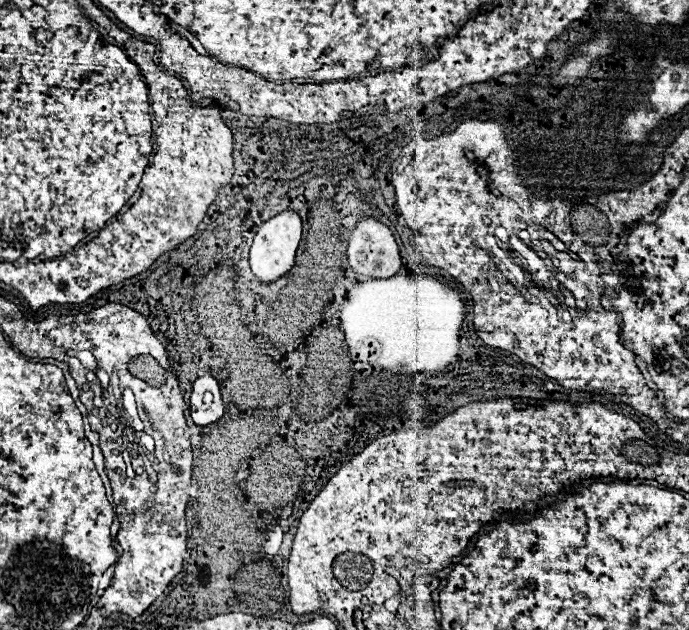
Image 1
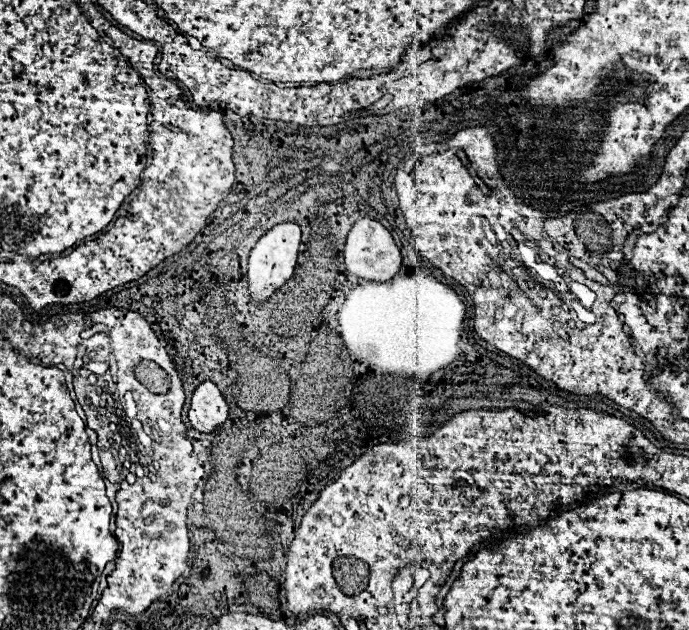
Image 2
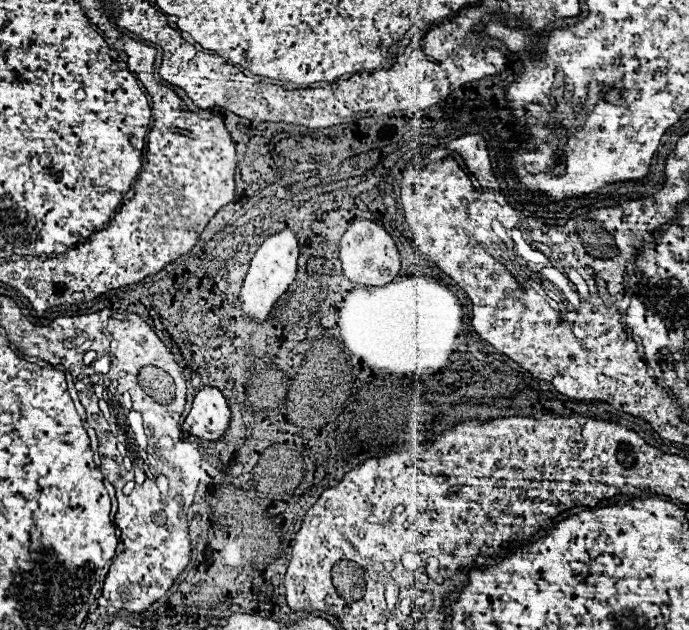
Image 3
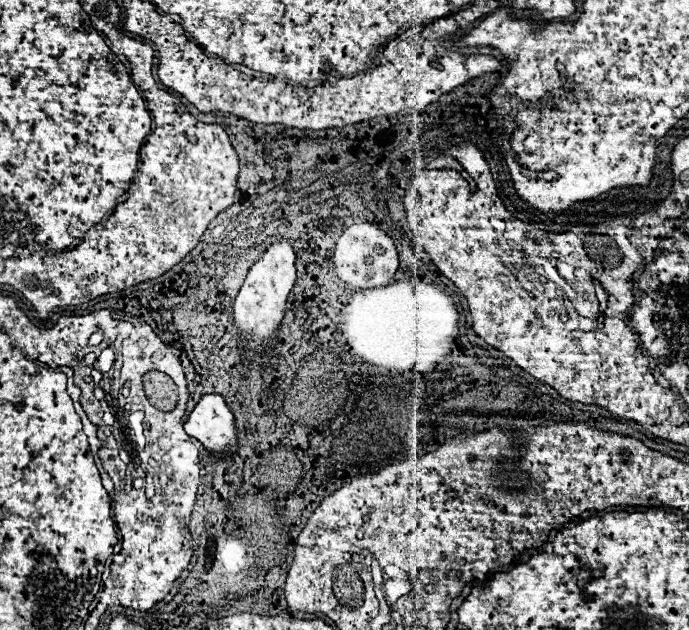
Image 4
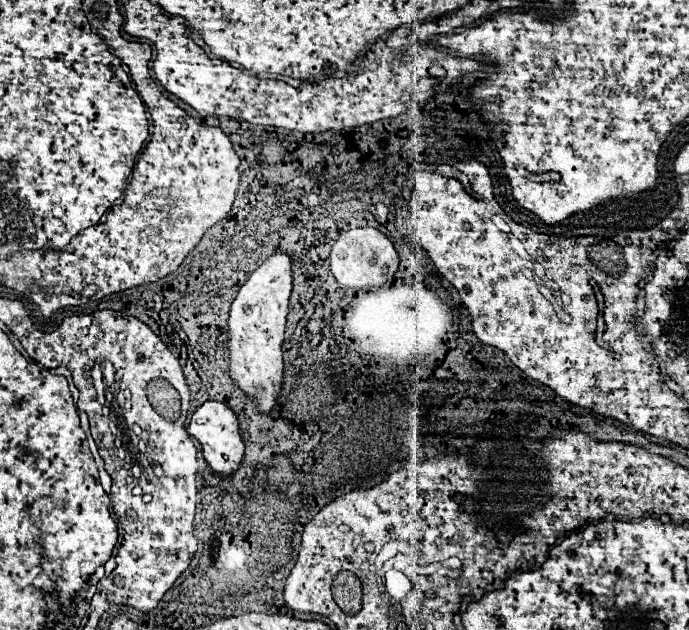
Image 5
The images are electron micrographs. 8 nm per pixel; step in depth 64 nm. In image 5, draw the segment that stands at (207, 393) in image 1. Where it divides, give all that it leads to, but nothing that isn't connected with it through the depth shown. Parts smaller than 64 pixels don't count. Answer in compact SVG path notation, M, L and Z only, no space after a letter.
M208 400L204 402L190 418L190 424L186 426L186 432L194 438L200 440L202 450L204 450L204 458L208 462L208 466L222 476L232 474L244 456L244 444L242 444L242 436L238 432L238 418L236 414L224 404L224 402L216 402L216 400Z

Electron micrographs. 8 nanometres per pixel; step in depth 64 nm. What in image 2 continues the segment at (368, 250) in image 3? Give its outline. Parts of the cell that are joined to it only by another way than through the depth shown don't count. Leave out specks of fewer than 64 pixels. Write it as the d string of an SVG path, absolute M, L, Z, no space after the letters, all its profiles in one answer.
M362 218L358 220L348 238L346 238L346 246L344 246L344 262L348 272L356 274L358 278L366 278L372 282L386 282L390 278L394 278L400 270L400 250L392 238L392 234L376 220L372 218Z

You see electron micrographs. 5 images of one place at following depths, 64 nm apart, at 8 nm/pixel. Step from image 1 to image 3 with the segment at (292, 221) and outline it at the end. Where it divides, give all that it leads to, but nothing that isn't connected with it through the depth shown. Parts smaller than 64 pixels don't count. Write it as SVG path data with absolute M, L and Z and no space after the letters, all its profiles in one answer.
M284 228L278 234L268 236L260 248L256 250L248 274L244 278L244 286L242 286L242 310L246 316L250 316L252 320L264 320L272 314L272 308L276 304L276 300L288 290L288 286L294 282L296 278L296 260L300 256L298 250L298 234L290 228Z

